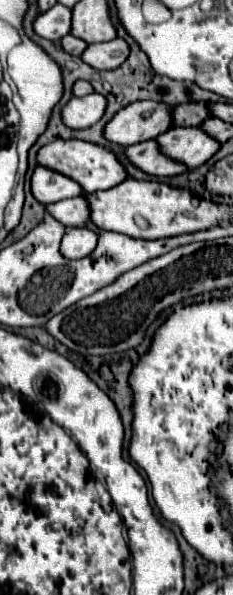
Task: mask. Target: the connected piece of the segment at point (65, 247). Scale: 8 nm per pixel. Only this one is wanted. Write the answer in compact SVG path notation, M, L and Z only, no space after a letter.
M80 227L66 229L62 237L60 253L64 253L64 257L68 257L70 261L84 259L96 249L96 239L98 239L96 233L90 229L80 229Z

